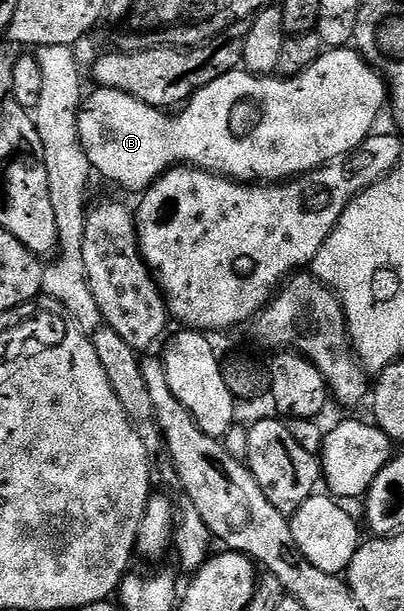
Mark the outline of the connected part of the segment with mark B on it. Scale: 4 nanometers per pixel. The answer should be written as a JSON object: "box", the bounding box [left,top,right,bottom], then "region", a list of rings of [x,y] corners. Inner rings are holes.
{"box":[77,47,387,193],"region":[[[338,47],[329,49],[322,53],[310,67],[303,73],[299,73],[290,79],[282,79],[273,75],[252,75],[251,72],[238,69],[211,81],[203,89],[199,89],[180,108],[181,115],[177,113],[166,113],[160,107],[152,107],[135,97],[131,97],[122,91],[97,87],[93,92],[84,96],[81,112],[77,115],[79,121],[79,141],[87,153],[87,161],[92,165],[94,172],[105,179],[110,179],[113,183],[118,183],[125,191],[137,191],[144,193],[165,174],[166,171],[178,165],[192,165],[200,167],[203,171],[211,171],[218,175],[226,176],[234,181],[288,181],[300,176],[307,175],[317,167],[325,167],[329,163],[334,163],[337,159],[343,159],[346,155],[353,154],[357,146],[365,140],[368,135],[374,134],[377,118],[381,115],[381,110],[387,107],[387,88],[385,80],[366,59],[349,47]]]}

